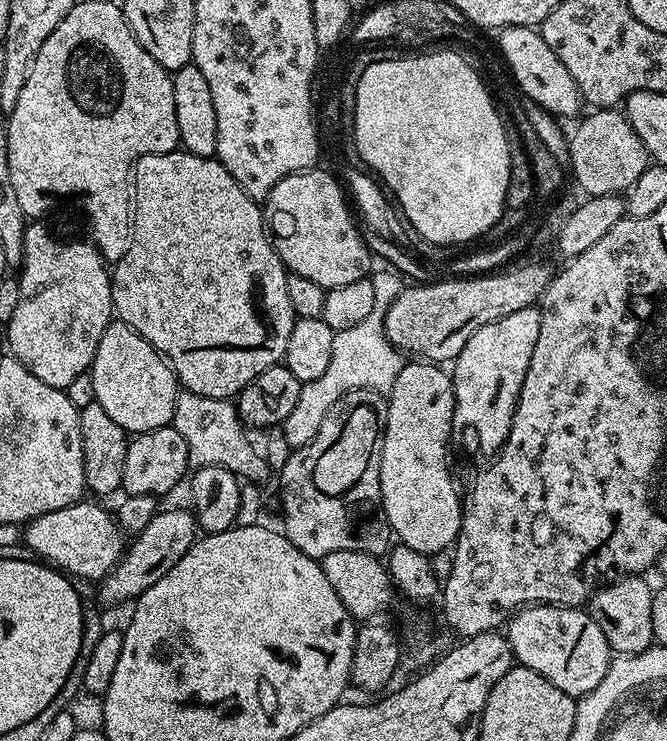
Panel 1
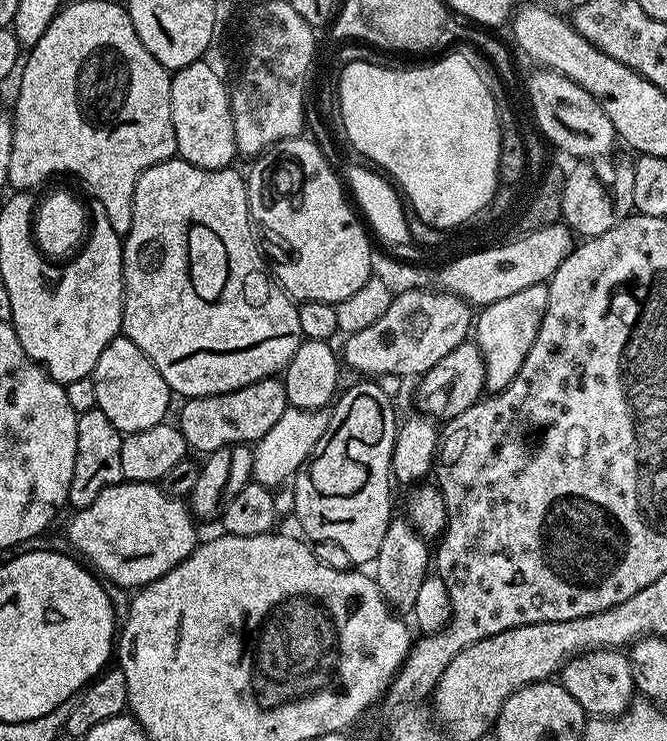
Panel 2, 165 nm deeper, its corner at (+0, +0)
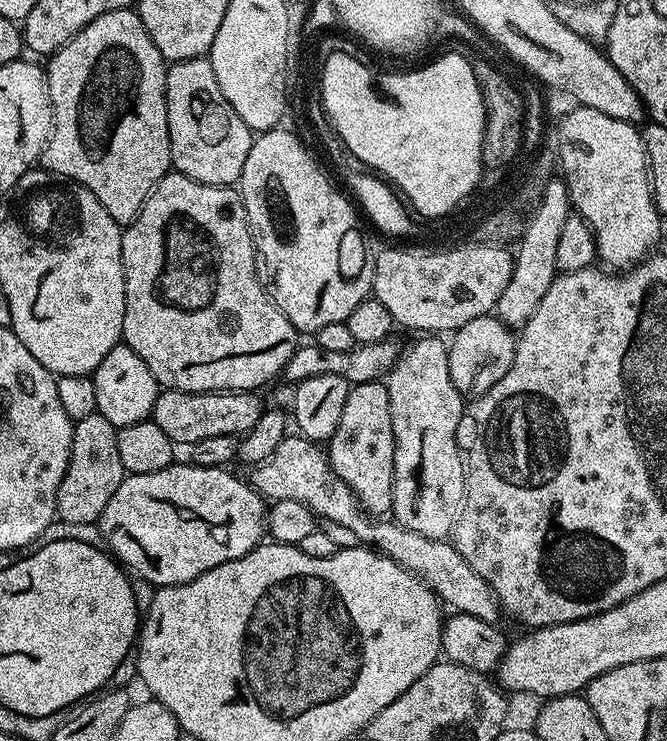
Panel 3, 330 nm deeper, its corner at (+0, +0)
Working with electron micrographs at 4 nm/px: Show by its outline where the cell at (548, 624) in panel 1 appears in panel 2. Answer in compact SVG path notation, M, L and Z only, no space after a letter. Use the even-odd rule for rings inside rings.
M596 648L592 652L583 652L581 656L568 660L558 673L558 683L592 718L622 716L634 699L631 659L615 648Z

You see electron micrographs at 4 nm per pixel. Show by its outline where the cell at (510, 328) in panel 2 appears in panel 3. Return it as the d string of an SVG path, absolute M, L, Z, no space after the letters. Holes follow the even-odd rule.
M560 178L549 180L540 195L536 213L528 221L522 238L515 245L510 282L506 282L506 290L502 290L502 298L498 298L494 309L495 315L509 328L519 330L526 322L530 322L530 318L534 318L534 310L538 310L538 302L542 302L546 290L550 290L550 282L554 282L558 274L558 238L572 211L567 184Z

